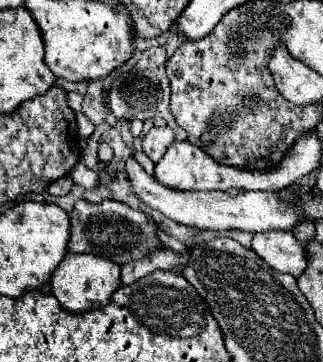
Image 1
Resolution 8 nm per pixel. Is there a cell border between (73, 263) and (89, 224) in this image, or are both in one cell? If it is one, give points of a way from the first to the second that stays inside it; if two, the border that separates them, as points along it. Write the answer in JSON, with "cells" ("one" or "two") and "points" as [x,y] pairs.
{"cells":"two","points":[[69,251],[73,252],[74,254],[93,254],[94,256],[107,258],[108,260],[115,262],[118,266],[121,267]]}

